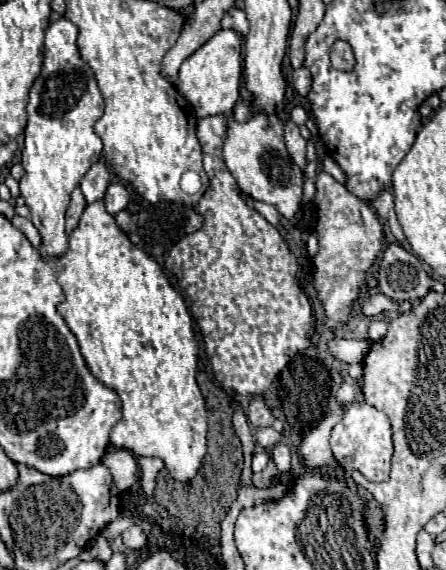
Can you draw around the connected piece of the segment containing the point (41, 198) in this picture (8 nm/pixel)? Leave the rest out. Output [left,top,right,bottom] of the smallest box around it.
[20,18,102,260]

